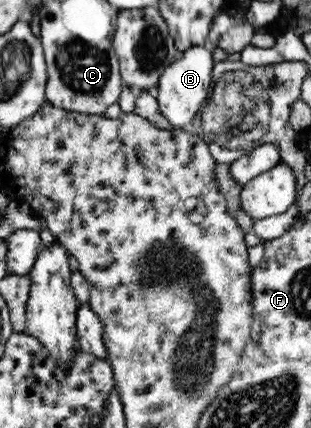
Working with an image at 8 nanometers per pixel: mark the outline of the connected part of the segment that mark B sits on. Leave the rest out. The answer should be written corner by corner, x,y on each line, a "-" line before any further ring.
208,45
184,50
179,60
173,61
163,71
154,90
160,113
174,127
189,128
192,120
206,104
212,89
213,52

